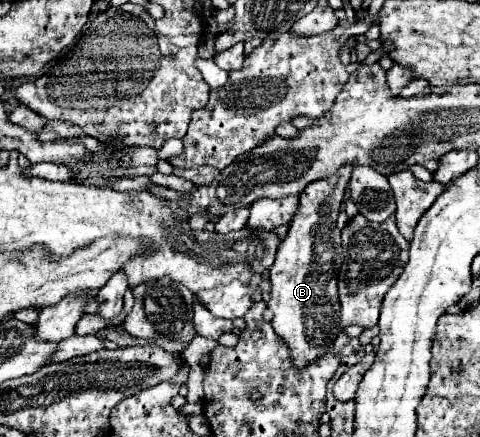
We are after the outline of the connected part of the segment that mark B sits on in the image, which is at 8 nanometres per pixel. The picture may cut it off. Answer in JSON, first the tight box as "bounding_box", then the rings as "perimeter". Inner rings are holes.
{"bounding_box":[267,166,353,370],"perimeter":[[[343,166],[329,178],[311,182],[301,194],[301,208],[289,224],[289,232],[279,244],[273,266],[269,268],[271,300],[267,308],[273,312],[271,326],[285,342],[295,370],[303,370],[309,362],[327,354],[341,332],[337,280],[339,260],[343,260],[341,232],[335,226],[341,210],[343,194],[353,166]]]}

